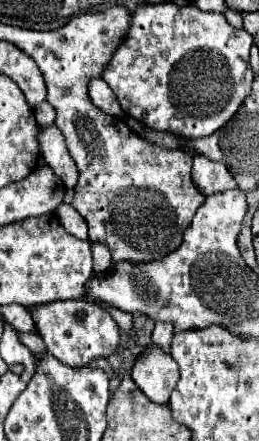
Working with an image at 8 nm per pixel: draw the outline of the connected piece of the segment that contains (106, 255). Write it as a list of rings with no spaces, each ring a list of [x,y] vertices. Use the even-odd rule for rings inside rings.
[[[92,243],[92,255],[94,255],[94,273],[104,277],[108,275],[108,271],[112,269],[112,257],[110,257],[110,251],[106,245],[96,245]]]

